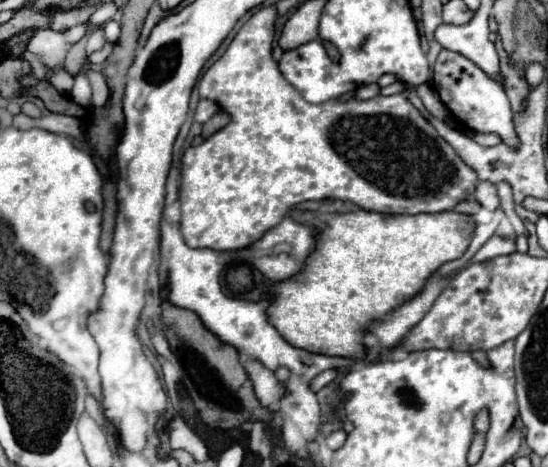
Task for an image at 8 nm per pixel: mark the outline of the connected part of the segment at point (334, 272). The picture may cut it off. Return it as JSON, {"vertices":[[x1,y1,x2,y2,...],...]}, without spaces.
{"vertices":[[293,211,291,217,297,223,313,225,319,231,315,249,301,271,281,283,267,283,267,279,257,271,227,267,225,285,231,297,245,301,259,301,271,293,271,303,267,307,269,323,281,333,281,337,293,347,337,357,363,357,365,345,365,325,381,319,385,313,399,307,403,301,417,295,427,277,435,273,443,263,457,259,465,253,475,223,457,211,441,211,437,215,381,215,373,211,349,211,349,213,319,213,319,211]]}

